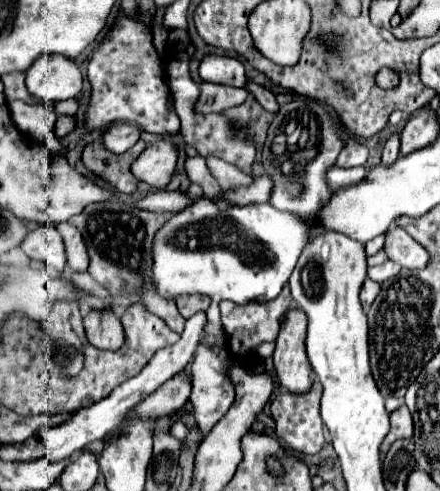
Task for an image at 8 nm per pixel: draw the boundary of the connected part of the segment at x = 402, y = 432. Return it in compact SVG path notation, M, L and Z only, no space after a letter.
M401 405L397 411L391 413L391 429L381 443L381 451L387 451L395 439L411 437L413 435L413 417L405 405Z

